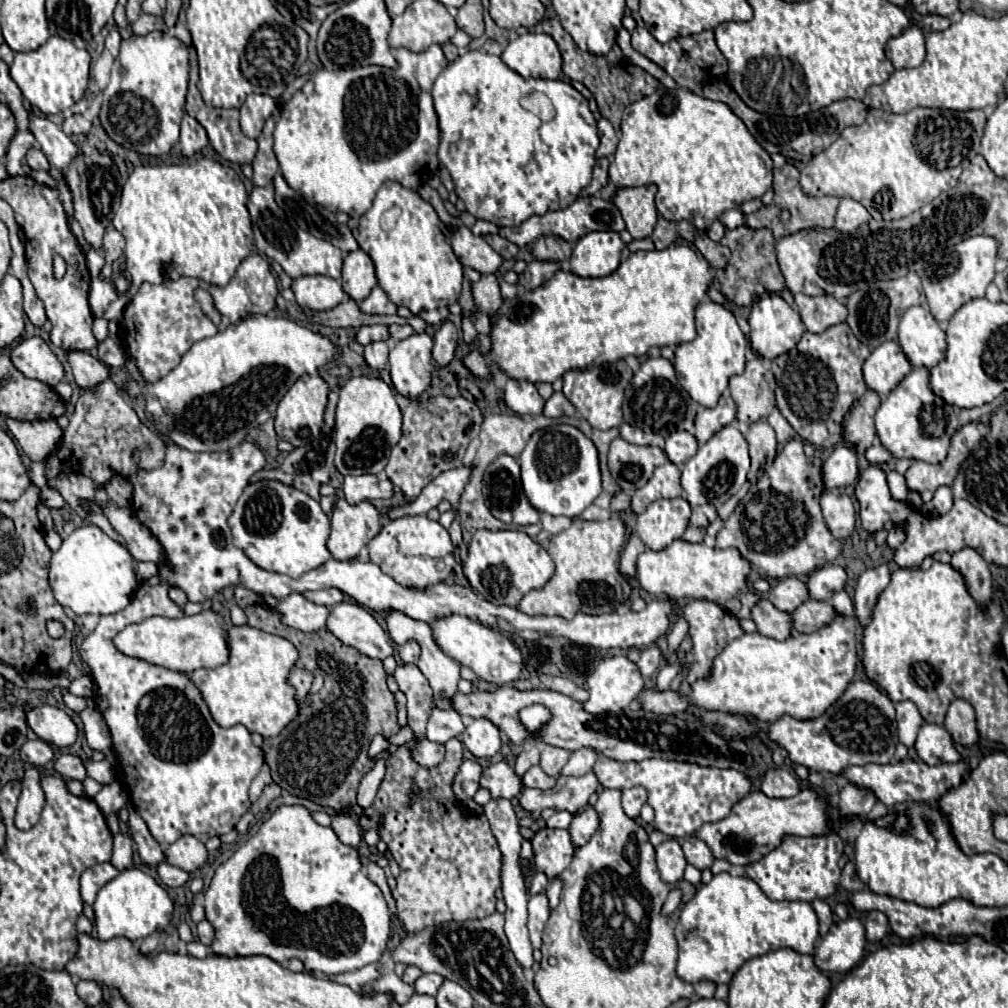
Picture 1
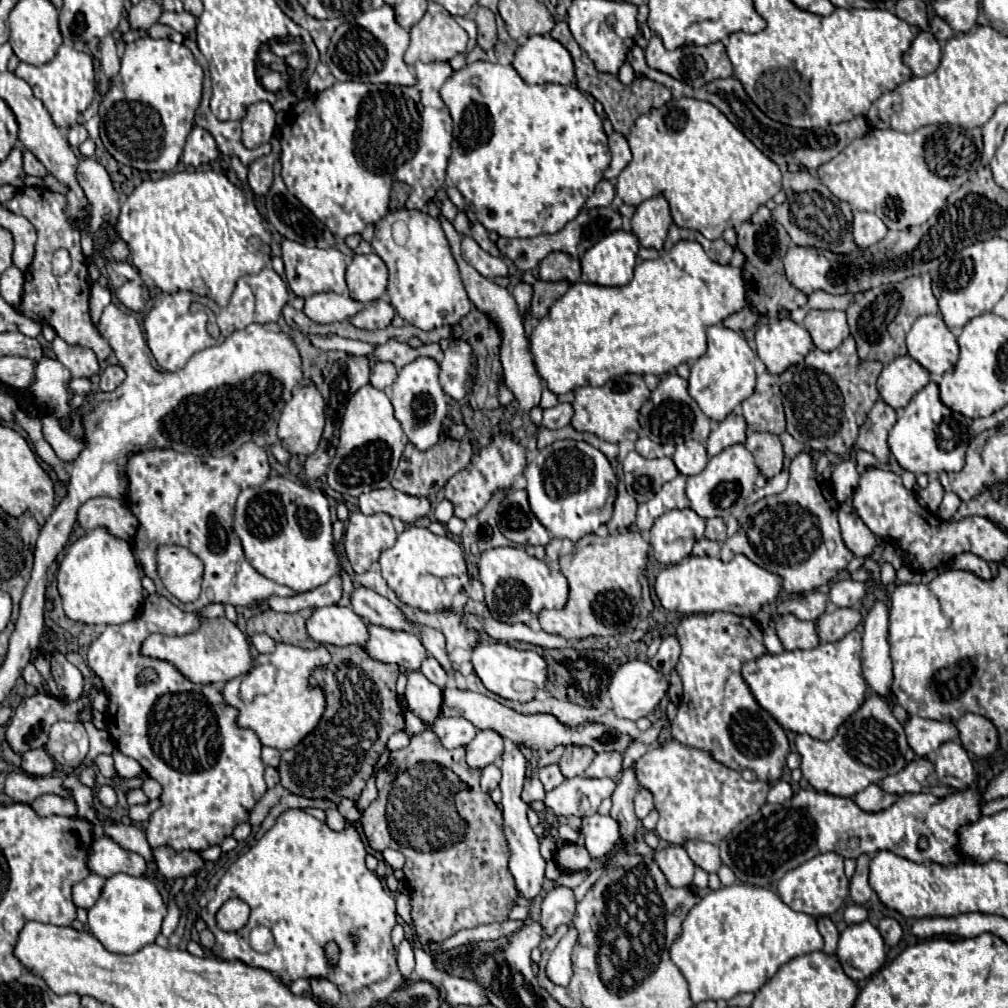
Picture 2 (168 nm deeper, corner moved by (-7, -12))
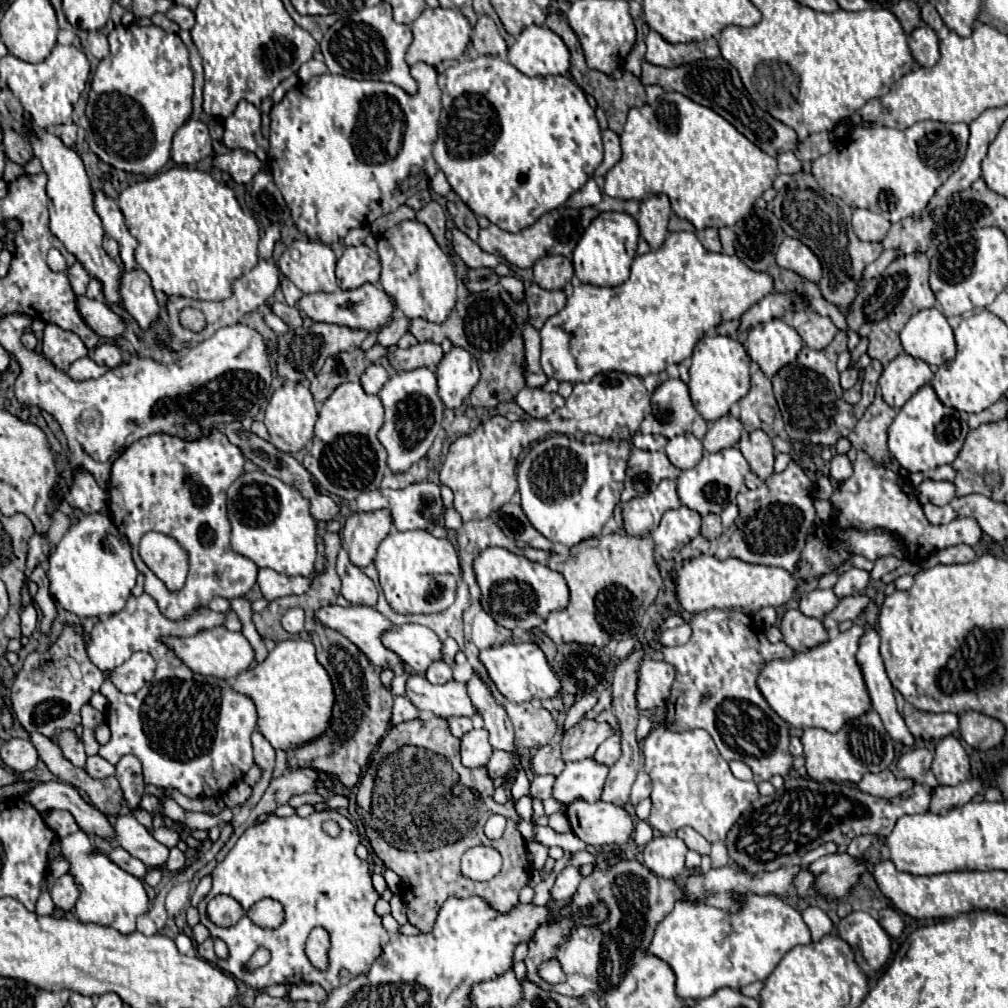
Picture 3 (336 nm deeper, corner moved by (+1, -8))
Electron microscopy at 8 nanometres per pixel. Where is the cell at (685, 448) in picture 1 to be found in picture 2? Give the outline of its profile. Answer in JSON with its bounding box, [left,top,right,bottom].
[672,441,708,477]

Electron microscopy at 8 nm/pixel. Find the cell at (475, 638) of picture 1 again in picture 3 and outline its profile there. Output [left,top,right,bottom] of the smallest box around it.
[478,643,560,703]

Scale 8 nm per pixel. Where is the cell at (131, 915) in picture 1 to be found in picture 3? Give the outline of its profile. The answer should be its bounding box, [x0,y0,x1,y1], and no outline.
[62,831,148,935]

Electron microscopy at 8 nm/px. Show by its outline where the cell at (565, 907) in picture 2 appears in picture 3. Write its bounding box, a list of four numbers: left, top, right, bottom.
[550,865,580,903]

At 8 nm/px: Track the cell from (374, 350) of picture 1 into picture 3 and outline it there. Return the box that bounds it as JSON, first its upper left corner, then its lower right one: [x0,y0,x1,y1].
[362,363,388,393]

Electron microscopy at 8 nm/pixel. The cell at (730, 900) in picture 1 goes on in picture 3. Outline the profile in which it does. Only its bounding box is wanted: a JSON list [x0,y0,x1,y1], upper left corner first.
[650,893,812,999]

